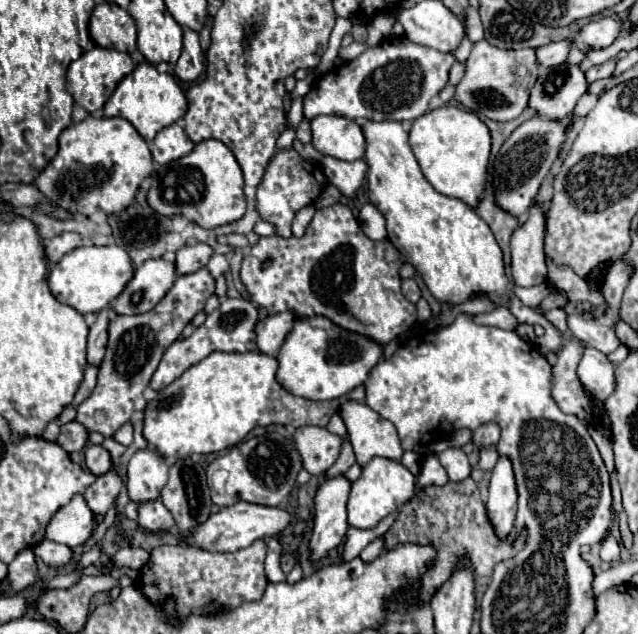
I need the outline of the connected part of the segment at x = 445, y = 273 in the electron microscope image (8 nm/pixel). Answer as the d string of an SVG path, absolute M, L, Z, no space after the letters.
M393 119L385 121L367 121L361 125L365 135L365 163L367 163L367 191L369 201L385 215L387 221L387 237L397 247L401 257L411 263L421 277L425 279L429 291L445 305L459 305L469 301L471 295L483 293L495 305L507 307L511 291L507 287L505 267L503 267L503 253L489 229L489 225L461 199L447 197L437 193L427 179L423 177L419 163L409 147L407 131L401 123Z

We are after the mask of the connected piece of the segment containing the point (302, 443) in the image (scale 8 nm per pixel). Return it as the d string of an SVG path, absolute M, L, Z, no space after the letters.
M299 427L293 433L297 451L303 457L303 469L307 469L315 477L321 477L337 461L341 443L345 439L347 437L339 437L329 433L327 429L317 427Z

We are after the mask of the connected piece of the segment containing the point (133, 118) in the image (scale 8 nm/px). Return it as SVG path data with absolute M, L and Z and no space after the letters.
M141 63L129 73L109 97L103 107L105 117L123 117L127 119L145 141L153 141L153 137L167 125L175 123L187 111L187 99L179 89L177 81L169 73L159 73L151 63Z

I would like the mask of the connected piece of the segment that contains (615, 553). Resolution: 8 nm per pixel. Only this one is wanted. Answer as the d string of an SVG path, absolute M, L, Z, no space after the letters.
M607 535L605 541L601 543L601 551L599 551L601 559L603 561L615 561L615 559L619 559L619 553L621 553L621 543L615 537Z

